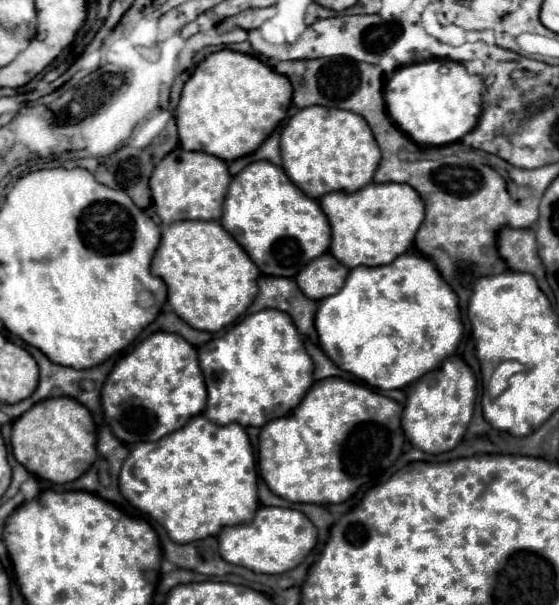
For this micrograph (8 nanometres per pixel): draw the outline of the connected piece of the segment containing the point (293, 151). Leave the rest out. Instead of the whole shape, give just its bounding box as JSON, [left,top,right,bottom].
[280,107,380,199]

